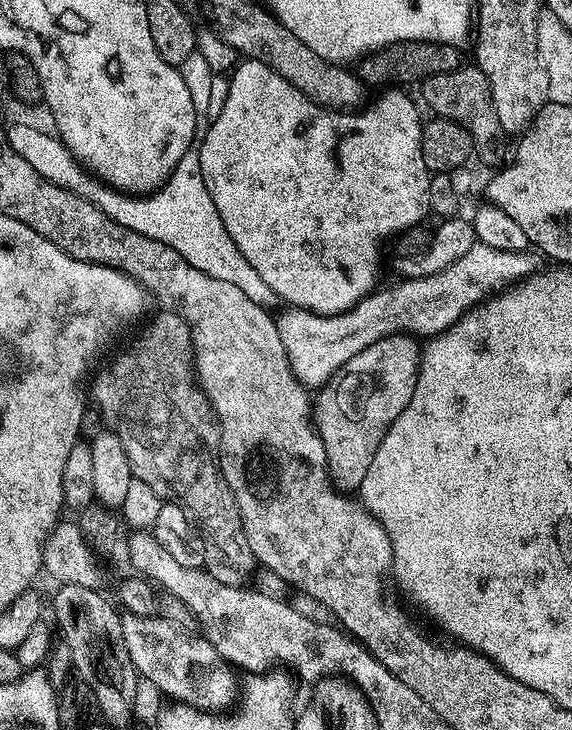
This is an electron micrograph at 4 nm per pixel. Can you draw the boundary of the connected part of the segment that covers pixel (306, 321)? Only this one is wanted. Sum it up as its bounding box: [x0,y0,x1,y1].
[278,242,536,390]

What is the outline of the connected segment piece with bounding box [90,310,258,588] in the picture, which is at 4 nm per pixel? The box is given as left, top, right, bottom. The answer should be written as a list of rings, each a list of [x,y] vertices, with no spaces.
[[[160,310],[145,326],[144,333],[109,368],[103,368],[95,373],[96,381],[93,384],[91,381],[90,396],[100,408],[105,425],[122,438],[133,477],[150,486],[161,501],[177,504],[188,515],[204,543],[204,568],[210,575],[218,578],[218,582],[226,582],[226,586],[239,588],[247,585],[258,565],[250,550],[250,542],[246,542],[246,530],[242,530],[242,518],[234,494],[220,475],[220,423],[196,374],[192,325],[177,312]]]

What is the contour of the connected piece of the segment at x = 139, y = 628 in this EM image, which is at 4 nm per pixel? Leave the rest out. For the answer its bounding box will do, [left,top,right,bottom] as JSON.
[124,615,236,714]

